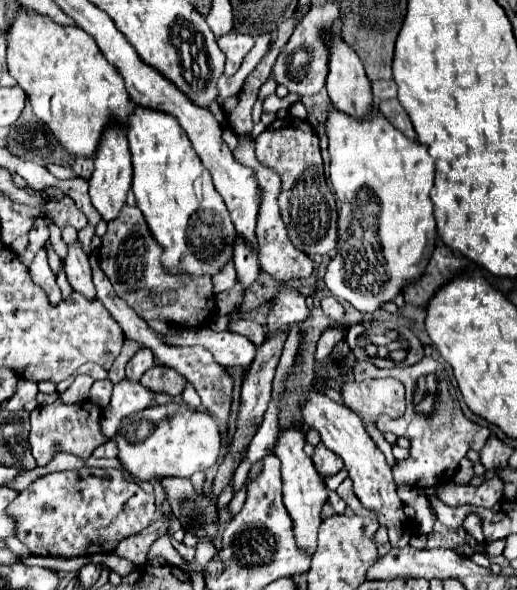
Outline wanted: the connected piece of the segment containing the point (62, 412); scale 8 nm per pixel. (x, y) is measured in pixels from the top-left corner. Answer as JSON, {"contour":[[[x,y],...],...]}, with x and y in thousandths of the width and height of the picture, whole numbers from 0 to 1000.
{"contour":[[[106,678],[103,685],[72,688],[60,698],[60,732],[56,732],[60,763],[72,786],[91,790],[114,766],[133,766],[145,769],[149,776],[172,776],[188,756],[207,749],[203,739],[195,736],[191,708],[195,692],[172,678],[149,685],[122,685],[118,678]]]}

